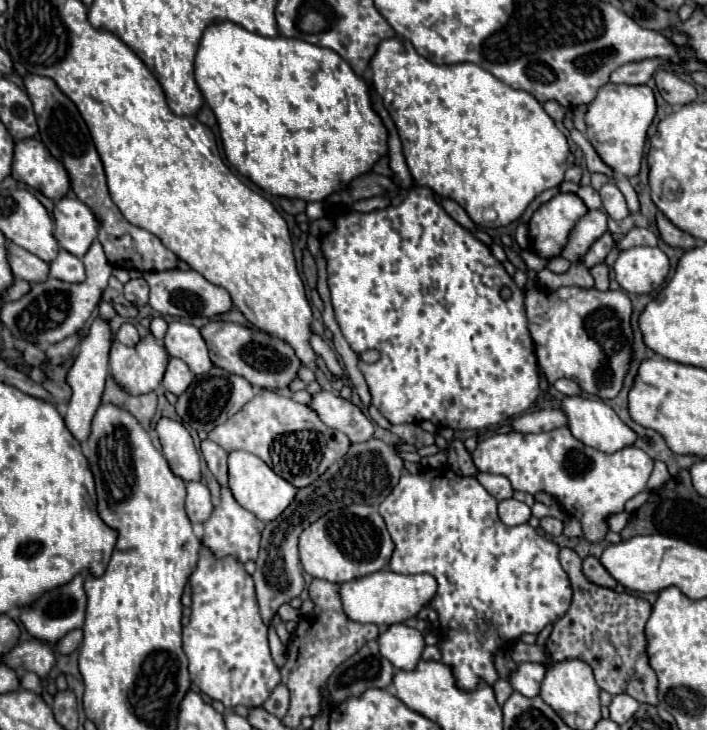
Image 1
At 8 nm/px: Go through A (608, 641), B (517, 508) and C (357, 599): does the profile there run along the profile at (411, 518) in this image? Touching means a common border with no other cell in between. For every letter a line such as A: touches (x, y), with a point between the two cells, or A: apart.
A: touches (569, 583)
B: touches (503, 522)
C: touches (418, 573)

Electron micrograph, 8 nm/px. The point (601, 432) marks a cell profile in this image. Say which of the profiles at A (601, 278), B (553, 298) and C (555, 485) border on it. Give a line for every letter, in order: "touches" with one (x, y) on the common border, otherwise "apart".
A: apart
B: touches (593, 397)
C: touches (596, 448)

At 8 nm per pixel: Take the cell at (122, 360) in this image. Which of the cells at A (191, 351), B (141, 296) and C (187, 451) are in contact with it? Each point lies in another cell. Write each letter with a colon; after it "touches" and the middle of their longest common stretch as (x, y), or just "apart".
A: touches (166, 351)
B: apart
C: apart

